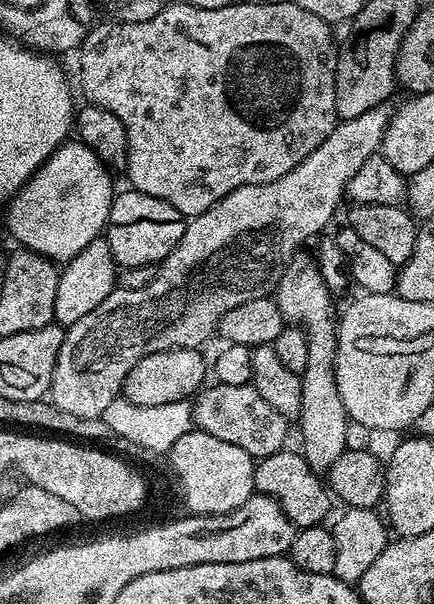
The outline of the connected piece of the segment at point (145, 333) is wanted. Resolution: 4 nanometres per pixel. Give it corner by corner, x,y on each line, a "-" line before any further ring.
385,101
377,104
377,108
369,108
369,112
361,112
361,116
336,121
335,127
331,129
331,135
316,150
309,152
309,156
305,156
305,160
301,160
301,164
297,164
292,170
285,172
285,176
281,176
277,180
266,182
265,184
249,184
248,186
237,188
233,192
226,194
219,202
213,203
211,207
205,212
201,212
196,218
190,219
184,225
181,240
177,240
173,252
169,252
169,256
158,263
155,279
149,284
145,284
145,288
137,288
136,290
116,288
112,290
108,298
101,300
101,304
97,308
93,308
93,312
89,312
89,316
81,316
81,320
77,320
77,324
66,327
65,337
61,344
61,352
57,352
57,364
53,368
49,401
61,412
69,412
72,416
102,418
105,408
109,408
109,404
113,404
113,400
120,397
125,376
129,376
129,372
133,372
133,364
137,364
137,360
145,360
145,356
153,356
153,352
176,350
177,348
185,348
186,346
192,348
202,347
204,345
202,342
211,333
214,335
218,331
219,322
225,316
225,312
237,308
237,304
245,304
249,300
268,297
274,291
275,287
279,285
285,268
291,263
292,258
295,257
300,247
302,247
299,245
302,242
309,241
314,234
321,233
330,224
331,217
334,216
335,209
339,206
339,201
344,201
349,180
353,176
357,176
357,168
361,168
361,164
365,164
365,160
369,160
374,154
380,153
383,145
383,137
389,128
392,116
396,112
396,107
391,105
390,101

